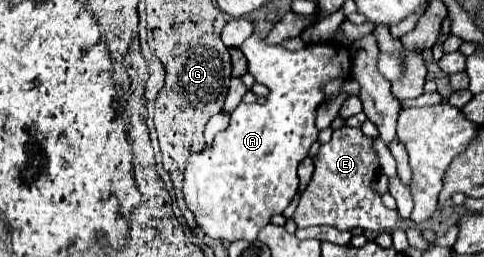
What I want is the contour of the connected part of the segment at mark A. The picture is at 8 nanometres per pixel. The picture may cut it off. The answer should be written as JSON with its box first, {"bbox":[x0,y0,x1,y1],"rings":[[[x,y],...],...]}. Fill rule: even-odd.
{"bbox":[184,35,352,241],"rings":[[[250,35],[242,45],[240,45],[242,53],[246,55],[248,59],[248,71],[254,75],[254,79],[258,83],[264,83],[268,89],[270,89],[270,95],[266,99],[264,105],[238,105],[236,111],[230,115],[230,125],[226,131],[218,133],[216,139],[214,139],[214,145],[198,155],[192,155],[186,163],[186,169],[184,169],[184,199],[186,199],[186,205],[192,209],[192,213],[196,215],[196,221],[198,221],[198,227],[202,227],[202,231],[206,235],[210,235],[212,239],[226,239],[226,241],[236,241],[236,239],[246,239],[246,241],[254,241],[260,233],[262,227],[266,227],[270,223],[270,217],[276,215],[276,213],[282,213],[290,201],[294,199],[294,195],[298,193],[298,165],[308,157],[308,151],[312,147],[312,143],[318,139],[318,129],[314,125],[316,121],[316,109],[320,107],[320,103],[324,103],[326,95],[324,95],[324,83],[332,81],[332,79],[348,79],[348,73],[350,73],[350,67],[352,67],[352,61],[350,61],[350,47],[344,45],[342,41],[338,39],[328,39],[328,41],[318,41],[318,43],[308,43],[306,47],[302,47],[300,51],[288,51],[284,49],[282,45],[268,45],[266,41],[260,41],[258,35]]]}

